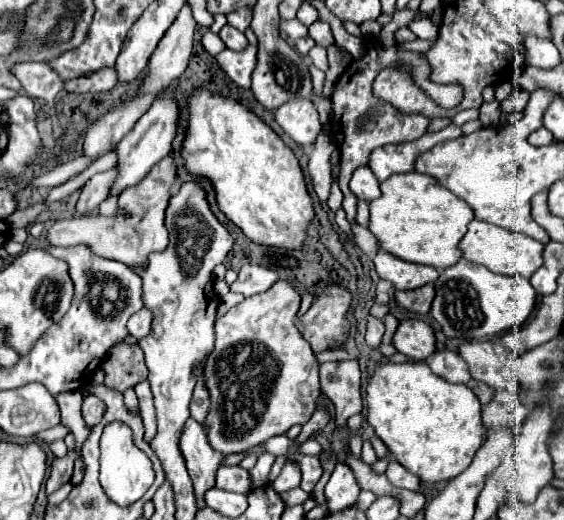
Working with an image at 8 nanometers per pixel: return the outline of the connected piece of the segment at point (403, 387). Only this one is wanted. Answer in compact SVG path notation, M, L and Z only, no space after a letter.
M389 362L375 368L367 384L367 422L373 426L375 434L385 442L393 458L403 464L409 472L417 474L421 480L427 482L447 482L459 476L471 464L475 452L483 442L479 398L465 384L451 384L441 376L435 376L425 362Z

